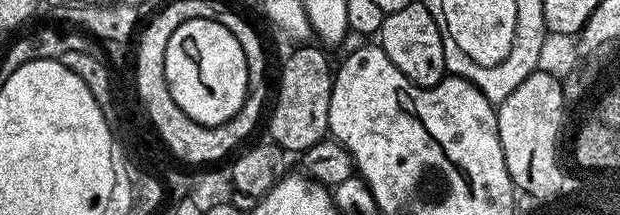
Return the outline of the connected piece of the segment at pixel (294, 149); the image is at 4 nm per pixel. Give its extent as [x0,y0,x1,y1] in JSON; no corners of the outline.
[266,43,334,155]

